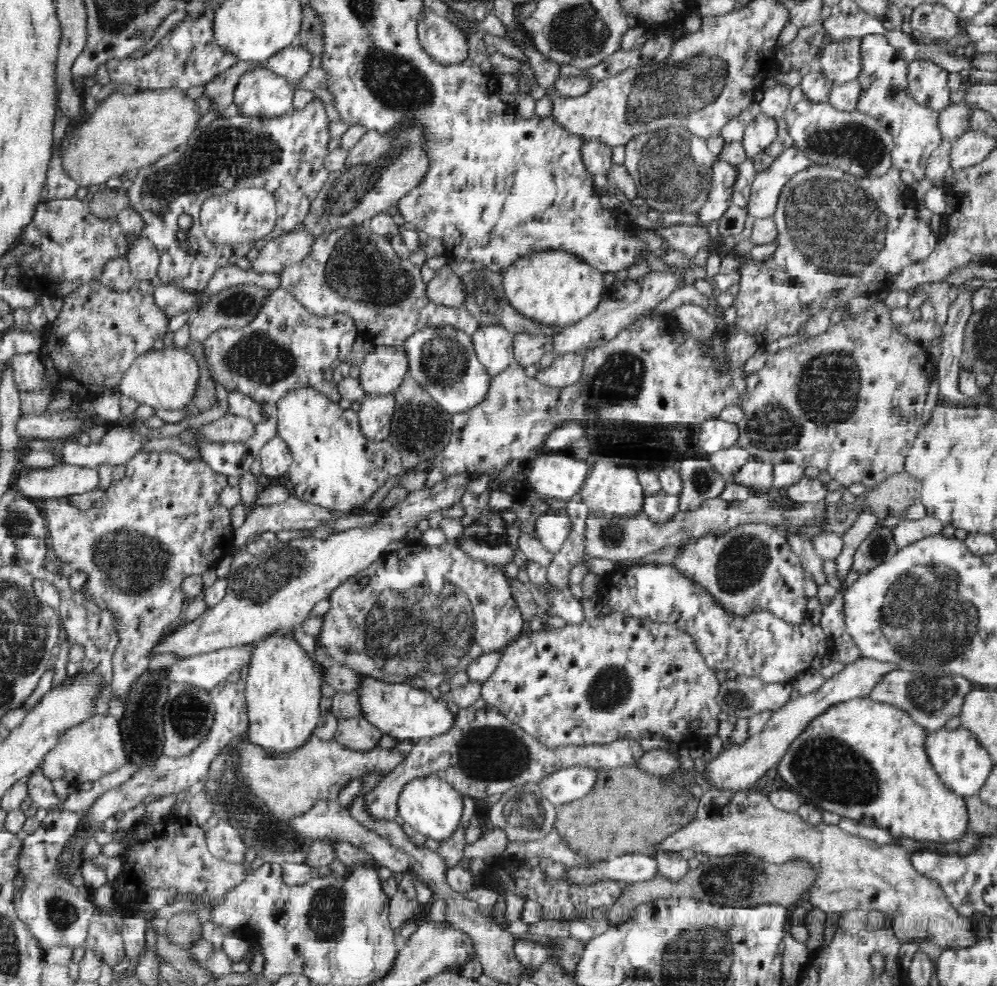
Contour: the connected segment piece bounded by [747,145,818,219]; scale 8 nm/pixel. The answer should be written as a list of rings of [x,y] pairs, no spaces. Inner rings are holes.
[[[795,145],[780,151],[772,164],[755,174],[747,214],[756,219],[773,218],[783,186],[797,172],[815,165],[818,165],[818,161],[812,161],[806,152]]]

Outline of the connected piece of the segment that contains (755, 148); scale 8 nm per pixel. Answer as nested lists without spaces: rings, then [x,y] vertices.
[[[760,111],[746,127],[741,141],[748,159],[760,154],[778,136],[778,120]]]

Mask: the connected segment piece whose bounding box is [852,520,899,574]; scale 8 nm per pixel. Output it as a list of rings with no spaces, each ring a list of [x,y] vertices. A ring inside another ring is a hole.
[[[879,520],[870,534],[858,545],[852,568],[856,572],[866,574],[876,566],[884,564],[898,549],[893,529],[884,526]]]

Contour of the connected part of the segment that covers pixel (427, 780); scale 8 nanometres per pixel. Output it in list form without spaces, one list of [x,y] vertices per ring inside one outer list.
[[[428,776],[412,780],[406,784],[400,800],[398,800],[399,816],[414,831],[436,842],[444,842],[461,828],[462,812],[464,812],[464,795],[451,784],[437,776]]]

